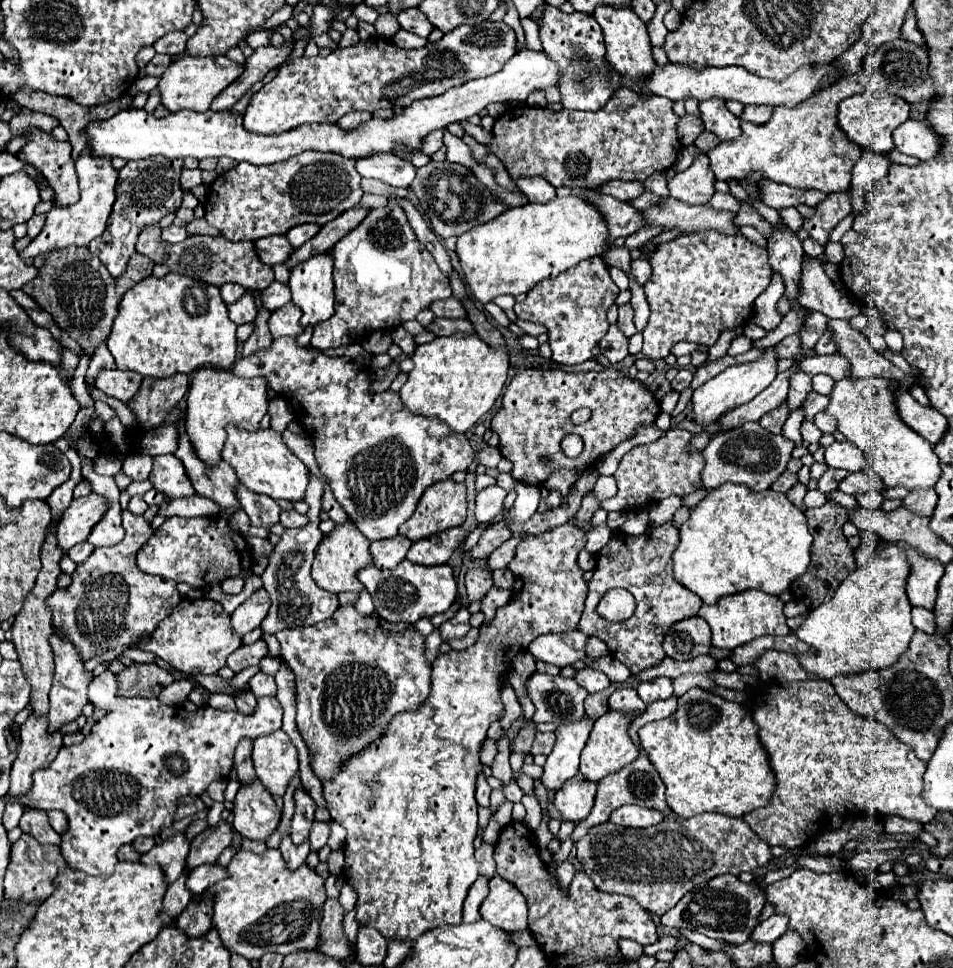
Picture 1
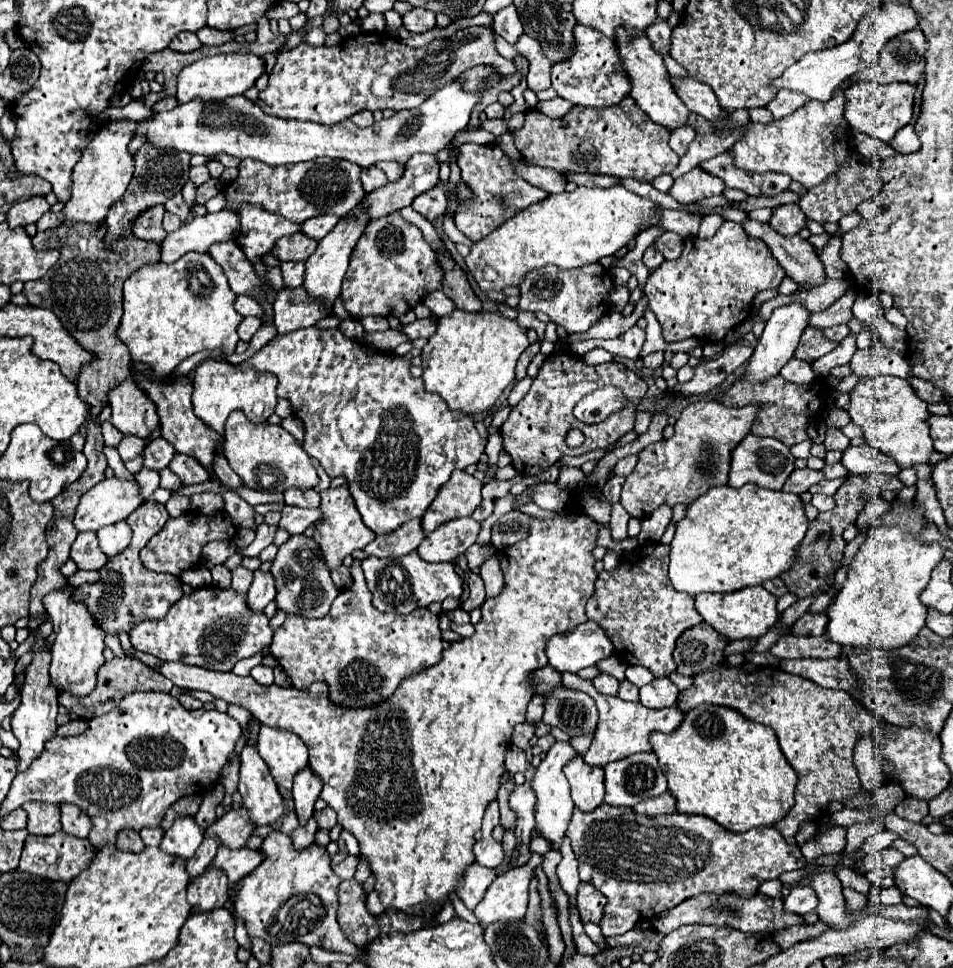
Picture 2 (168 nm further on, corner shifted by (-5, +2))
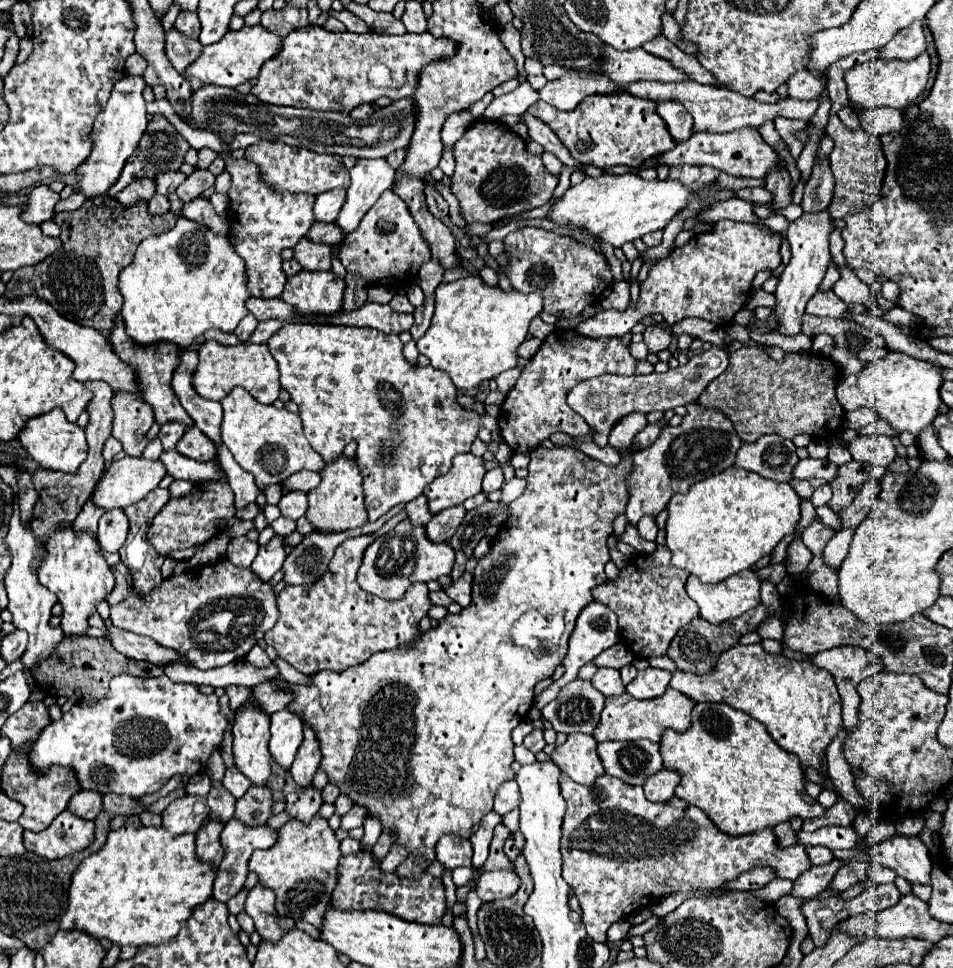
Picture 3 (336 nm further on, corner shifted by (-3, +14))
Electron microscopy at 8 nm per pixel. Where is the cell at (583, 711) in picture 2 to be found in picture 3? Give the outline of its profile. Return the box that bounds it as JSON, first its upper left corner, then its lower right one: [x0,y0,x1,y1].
[542,678,606,734]

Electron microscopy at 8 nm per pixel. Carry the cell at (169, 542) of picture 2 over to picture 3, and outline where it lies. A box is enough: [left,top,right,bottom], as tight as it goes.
[148,482,234,556]

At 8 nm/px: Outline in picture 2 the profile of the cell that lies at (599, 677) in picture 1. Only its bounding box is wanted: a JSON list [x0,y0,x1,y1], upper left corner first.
[592,674,620,696]

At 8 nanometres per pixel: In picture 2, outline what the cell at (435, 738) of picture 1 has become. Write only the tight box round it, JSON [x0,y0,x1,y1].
[156,510,598,914]

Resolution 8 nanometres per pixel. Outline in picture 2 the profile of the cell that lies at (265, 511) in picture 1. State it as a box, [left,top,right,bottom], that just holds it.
[214,450,240,488]

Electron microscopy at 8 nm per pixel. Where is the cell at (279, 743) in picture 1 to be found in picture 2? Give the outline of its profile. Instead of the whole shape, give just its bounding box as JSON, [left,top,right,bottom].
[258,726,308,788]

